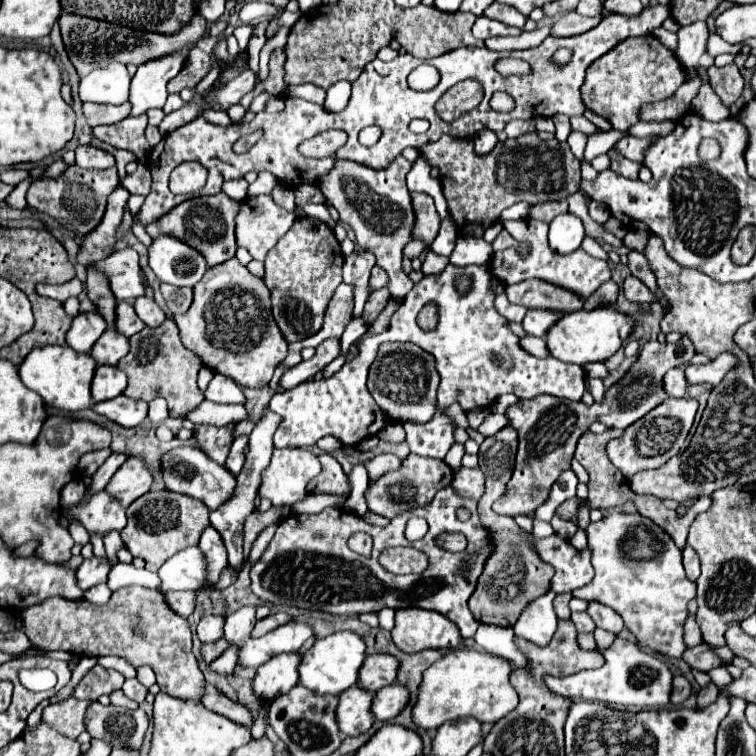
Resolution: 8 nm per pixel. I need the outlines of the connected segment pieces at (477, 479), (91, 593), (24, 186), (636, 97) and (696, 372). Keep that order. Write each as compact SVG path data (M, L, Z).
M462 467L460 471L456 471L452 487L456 493L460 493L460 497L470 497L470 499L478 501L486 489L484 473L480 469Z
M102 583L85 591L83 599L96 605L103 605L109 601L111 594L112 591L110 591L108 586L105 583Z
M27 177L25 180L20 182L17 186L15 186L14 190L8 195L5 199L6 204L15 209L24 209L27 206L26 203L26 192L30 187L32 181L32 177Z
M654 35L630 37L630 41L622 41L622 45L616 45L590 65L582 85L582 101L586 109L608 119L614 129L624 131L640 121L642 105L670 99L684 81L686 69Z
M722 353L706 365L688 365L686 367L686 381L690 385L696 385L696 383L718 385L722 381L722 377L726 375L726 371L736 367L736 363L738 363L738 359L732 353Z

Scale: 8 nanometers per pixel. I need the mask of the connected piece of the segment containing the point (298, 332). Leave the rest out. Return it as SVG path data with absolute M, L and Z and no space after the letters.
M310 217L296 219L266 257L264 283L272 293L272 315L288 343L302 341L322 327L334 289L342 283L342 251L332 229Z

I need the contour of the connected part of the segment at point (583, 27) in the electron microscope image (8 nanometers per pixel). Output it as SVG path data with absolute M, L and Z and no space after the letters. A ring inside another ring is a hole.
M576 11L564 13L550 29L552 37L574 37L580 33L586 33L588 29L596 27L602 17L582 17Z

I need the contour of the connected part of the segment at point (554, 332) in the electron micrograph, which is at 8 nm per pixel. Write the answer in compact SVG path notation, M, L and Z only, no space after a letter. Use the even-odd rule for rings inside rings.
M598 307L594 311L580 309L580 311L564 315L560 321L556 321L548 329L546 345L548 345L550 355L564 363L586 365L592 361L606 361L622 347L624 339L630 335L632 327L634 327L632 319L612 307Z

